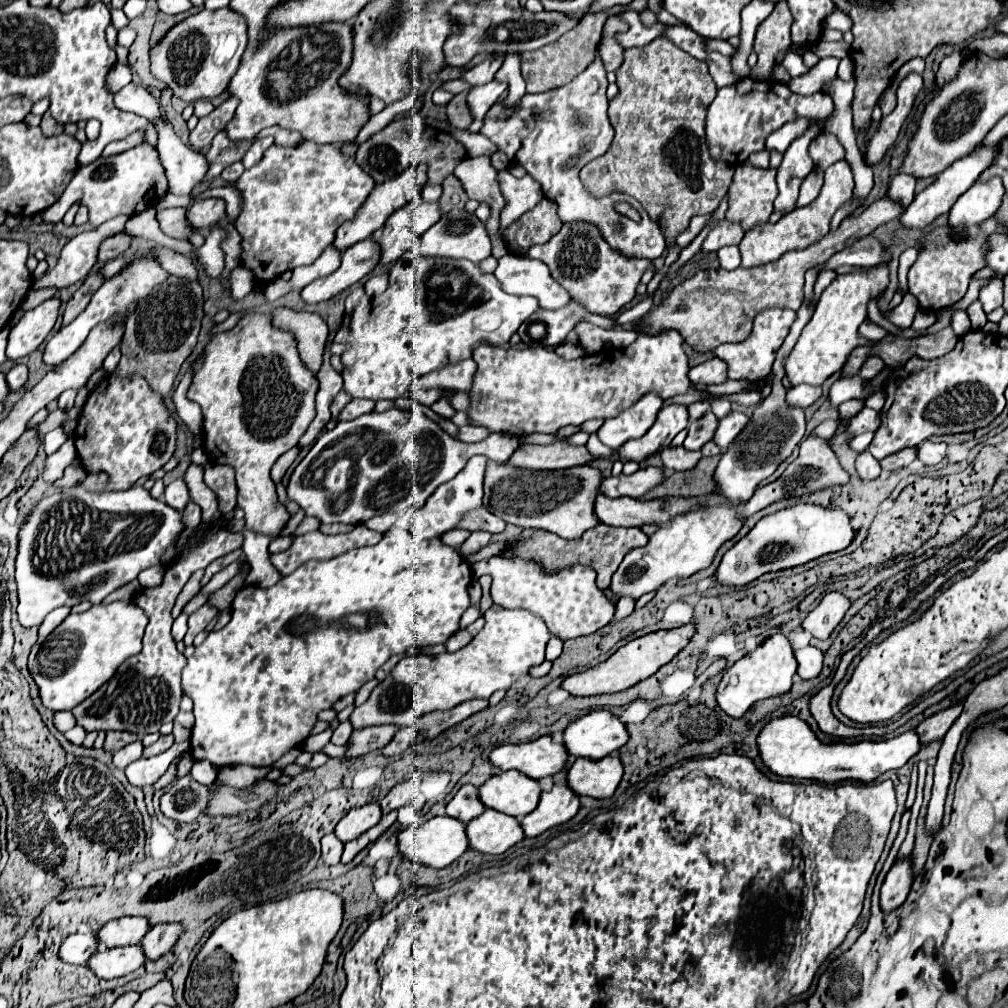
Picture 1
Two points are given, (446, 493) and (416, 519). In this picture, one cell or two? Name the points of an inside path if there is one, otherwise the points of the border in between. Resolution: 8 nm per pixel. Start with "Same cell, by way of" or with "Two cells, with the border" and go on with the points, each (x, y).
Same cell, by way of (432, 505)

